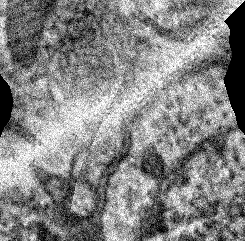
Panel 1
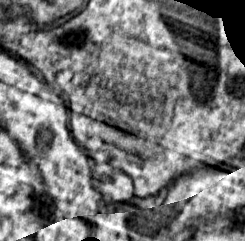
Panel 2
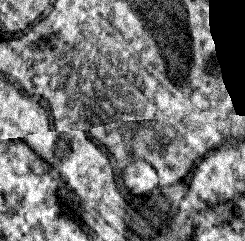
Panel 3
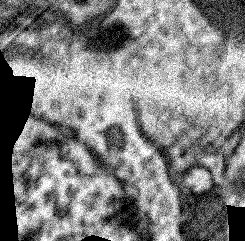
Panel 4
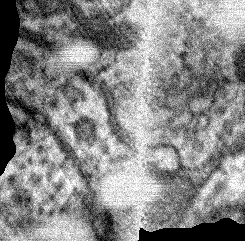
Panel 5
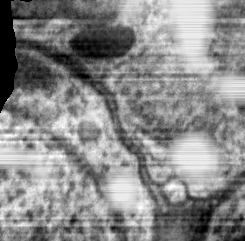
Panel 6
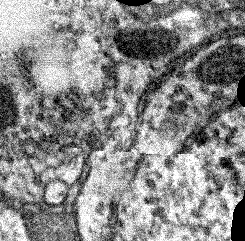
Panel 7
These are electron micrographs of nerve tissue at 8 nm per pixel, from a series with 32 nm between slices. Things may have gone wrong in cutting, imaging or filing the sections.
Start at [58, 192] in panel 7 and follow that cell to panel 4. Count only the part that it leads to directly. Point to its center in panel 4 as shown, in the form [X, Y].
[200, 181]

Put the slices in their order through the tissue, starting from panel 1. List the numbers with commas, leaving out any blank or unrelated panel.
1, 3, 2, 4, 5, 6, 7

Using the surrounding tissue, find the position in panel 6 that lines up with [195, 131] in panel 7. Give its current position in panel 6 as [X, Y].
[61, 134]

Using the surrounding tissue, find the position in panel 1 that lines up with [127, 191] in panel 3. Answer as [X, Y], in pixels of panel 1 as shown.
[91, 212]

